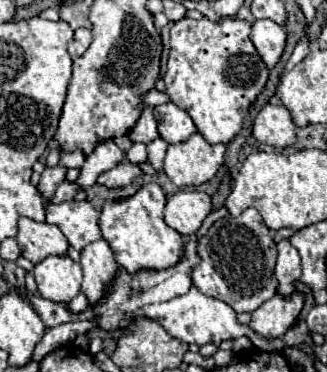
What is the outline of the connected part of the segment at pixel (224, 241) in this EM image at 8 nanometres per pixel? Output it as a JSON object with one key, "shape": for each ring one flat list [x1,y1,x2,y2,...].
{"shape":[[248,208,236,218,226,216,214,222,198,240,198,254,202,260,192,274,194,286,206,296,226,302,236,312,254,312,276,294,278,280,274,278,274,264,278,252,256,208]]}

